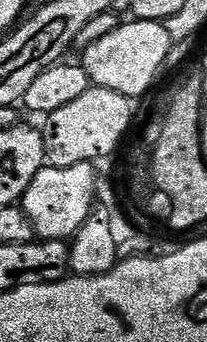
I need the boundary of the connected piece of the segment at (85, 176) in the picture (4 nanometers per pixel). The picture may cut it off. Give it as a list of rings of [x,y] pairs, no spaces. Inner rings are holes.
[[[94,163],[64,168],[44,166],[33,178],[33,182],[29,182],[21,207],[29,222],[33,222],[33,230],[39,240],[66,241],[74,237],[77,229],[86,222],[97,202],[95,168]]]

